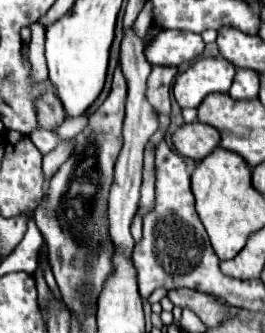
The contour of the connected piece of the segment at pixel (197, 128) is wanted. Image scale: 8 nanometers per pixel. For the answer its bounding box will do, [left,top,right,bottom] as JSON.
[172,122,220,160]

